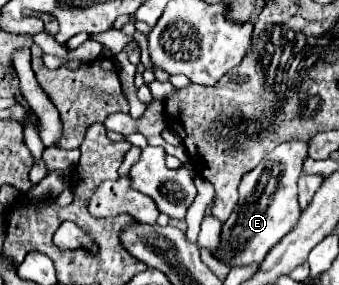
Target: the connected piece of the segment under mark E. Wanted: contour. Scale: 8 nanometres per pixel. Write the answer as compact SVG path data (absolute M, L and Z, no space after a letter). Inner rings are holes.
M284 142L276 146L256 170L248 172L242 178L240 186L240 202L230 218L222 224L222 238L220 246L216 248L214 256L224 262L228 268L236 266L250 266L260 264L264 256L276 246L298 222L300 208L298 208L298 190L296 182L300 176L302 160L308 154L306 142Z

